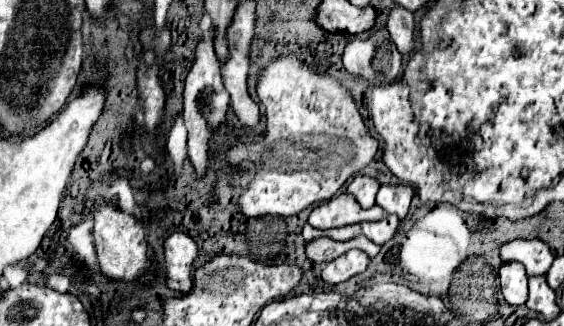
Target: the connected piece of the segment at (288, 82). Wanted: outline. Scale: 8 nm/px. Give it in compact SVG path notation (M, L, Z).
M282 57L272 61L264 75L258 81L258 97L266 107L266 141L252 145L238 145L228 151L228 161L244 167L246 163L256 165L256 177L248 185L248 189L240 195L240 207L246 217L264 217L264 215L298 215L310 205L320 205L330 201L338 189L358 171L362 171L368 163L374 161L378 153L378 141L368 135L364 123L346 121L344 105L354 105L354 99L346 87L342 87L332 77L322 77L314 73L314 69L300 63L296 57Z

